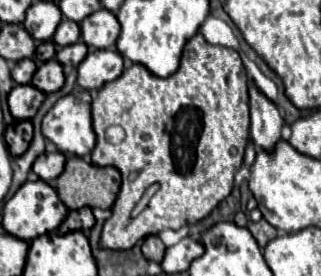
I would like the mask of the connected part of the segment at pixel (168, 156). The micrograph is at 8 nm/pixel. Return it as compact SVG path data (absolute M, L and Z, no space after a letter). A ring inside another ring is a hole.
M200 34L192 36L188 42L186 42L186 48L184 48L184 54L182 54L182 62L180 62L180 68L168 76L168 78L156 78L152 74L148 74L148 70L140 64L132 64L130 68L126 68L116 80L104 84L96 96L92 98L92 126L94 126L94 132L96 132L96 146L92 150L92 164L96 166L114 166L122 172L122 186L120 186L120 192L118 192L118 198L116 202L112 204L112 216L104 222L104 228L102 228L102 236L100 236L100 248L110 248L110 250L130 250L134 248L140 240L152 236L152 234L158 234L162 228L174 228L174 230L180 230L182 226L186 224L196 224L200 222L202 218L206 218L232 190L234 186L234 172L240 168L242 160L244 160L244 146L248 142L248 134L250 134L250 96L248 96L248 78L246 78L246 70L244 70L244 64L242 64L242 58L240 54L234 50L234 48L226 48L226 46L210 46L204 42L204 38ZM112 124L118 124L124 128L126 132L126 138L120 142L120 144L110 144L106 138L104 138L104 132L108 126ZM152 184L160 184L160 188L152 194L150 202L148 202L148 208L146 212L140 212L140 216L136 218L130 218L130 212L134 210L134 206L140 202L140 198L144 196L144 192L152 186Z

